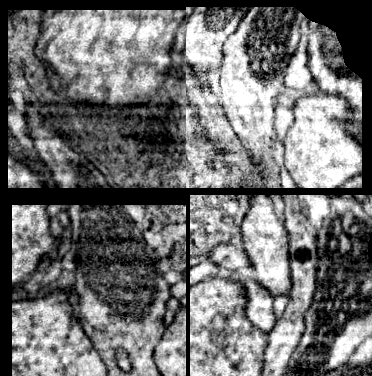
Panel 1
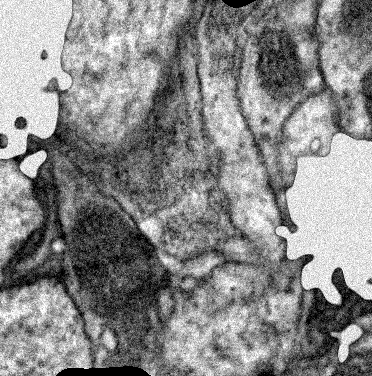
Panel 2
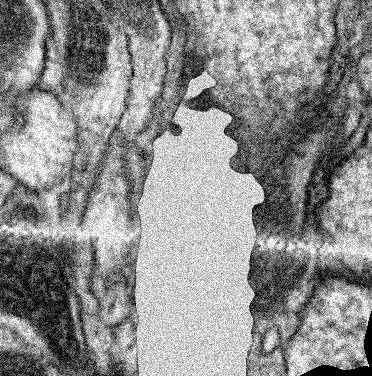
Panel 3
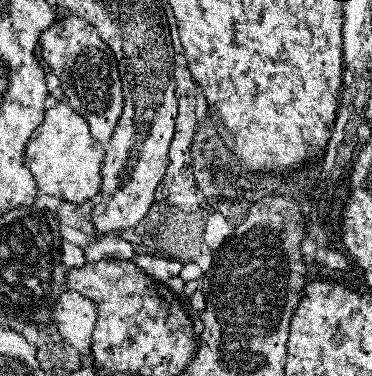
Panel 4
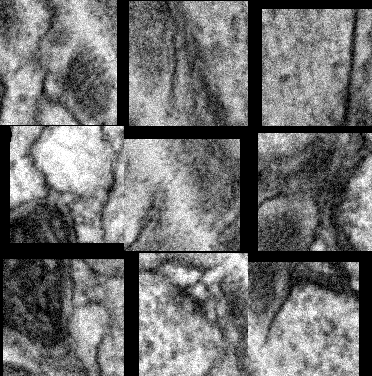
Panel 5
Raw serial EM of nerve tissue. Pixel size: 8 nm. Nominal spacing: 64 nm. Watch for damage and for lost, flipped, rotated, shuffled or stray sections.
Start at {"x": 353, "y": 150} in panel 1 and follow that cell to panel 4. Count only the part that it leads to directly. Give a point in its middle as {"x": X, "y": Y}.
{"x": 61, "y": 153}

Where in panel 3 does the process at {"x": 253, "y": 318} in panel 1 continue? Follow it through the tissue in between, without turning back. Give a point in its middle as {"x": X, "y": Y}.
{"x": 114, "y": 308}

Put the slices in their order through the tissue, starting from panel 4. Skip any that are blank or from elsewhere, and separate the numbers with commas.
4, 5, 2, 3, 1

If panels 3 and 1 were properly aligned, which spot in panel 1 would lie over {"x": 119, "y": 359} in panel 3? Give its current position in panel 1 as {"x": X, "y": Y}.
{"x": 263, "y": 365}

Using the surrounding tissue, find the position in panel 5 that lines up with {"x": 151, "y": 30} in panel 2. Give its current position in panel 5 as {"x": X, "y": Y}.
{"x": 221, "y": 25}

